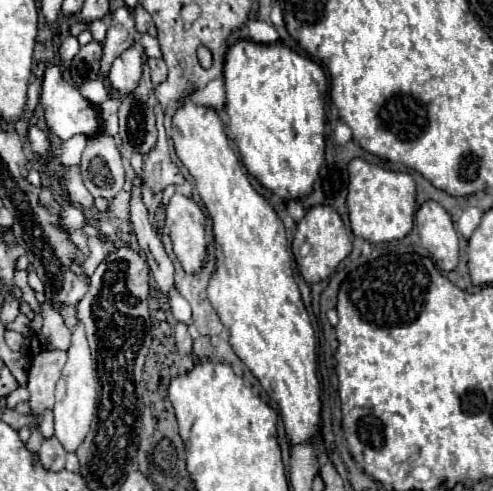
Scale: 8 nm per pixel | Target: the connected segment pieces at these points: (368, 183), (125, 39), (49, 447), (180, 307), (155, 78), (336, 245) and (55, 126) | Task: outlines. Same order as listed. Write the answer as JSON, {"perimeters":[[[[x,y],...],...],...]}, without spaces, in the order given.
{"perimeters":[[[[364,160],[350,162],[350,188],[348,188],[348,212],[352,232],[368,242],[392,242],[404,238],[414,226],[416,214],[416,184],[406,172],[392,172]]],[[[120,6],[112,14],[112,22],[108,28],[108,36],[104,40],[104,56],[102,56],[102,74],[108,72],[114,56],[120,56],[130,44],[136,40],[136,28],[134,28],[134,16],[126,6]]],[[[56,436],[42,440],[40,446],[40,460],[44,468],[50,468],[52,472],[58,472],[64,468],[64,460],[66,460],[66,450],[62,448],[62,444],[56,440]]],[[[174,290],[170,292],[170,306],[172,306],[172,314],[176,318],[176,322],[182,322],[186,326],[192,326],[192,312],[190,312],[190,304]]],[[[150,58],[150,70],[152,70],[152,82],[154,82],[154,86],[158,86],[160,82],[164,82],[166,76],[168,76],[168,66],[166,66],[164,60]]],[[[318,206],[318,208],[310,208],[302,218],[302,222],[296,226],[292,250],[304,280],[308,284],[316,284],[326,280],[336,270],[336,266],[352,252],[352,240],[338,212],[330,206]]],[[[50,64],[44,72],[42,80],[42,90],[40,90],[40,104],[44,110],[44,120],[46,126],[50,128],[52,134],[56,134],[62,142],[76,134],[86,134],[86,136],[96,136],[100,132],[100,122],[98,122],[98,112],[92,102],[88,102],[72,84],[68,84],[62,78],[62,72],[58,66]]]]}

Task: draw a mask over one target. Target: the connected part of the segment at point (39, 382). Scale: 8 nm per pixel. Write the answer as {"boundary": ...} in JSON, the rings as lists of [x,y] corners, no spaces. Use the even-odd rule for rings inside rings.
{"boundary":[[[46,350],[40,352],[28,368],[30,408],[38,414],[38,420],[46,408],[54,406],[54,388],[62,376],[62,364],[66,364],[66,352]]]}

